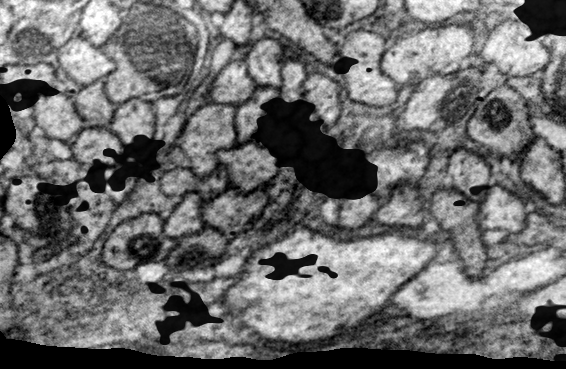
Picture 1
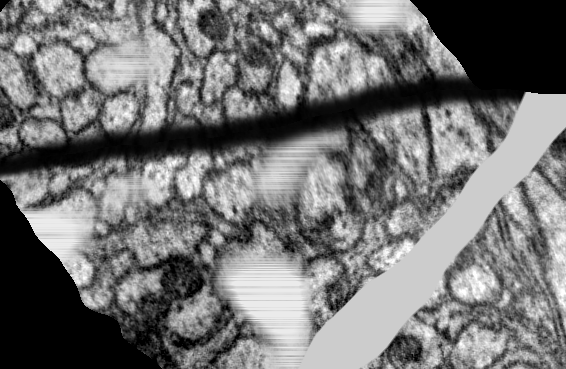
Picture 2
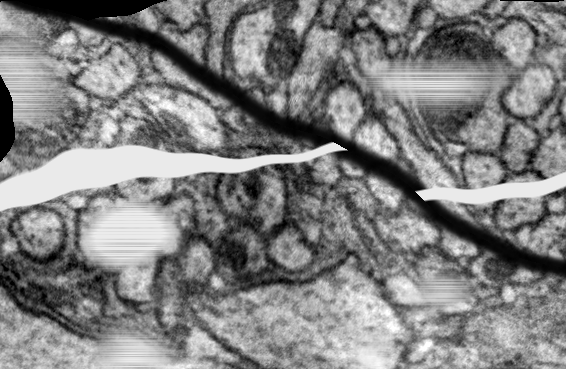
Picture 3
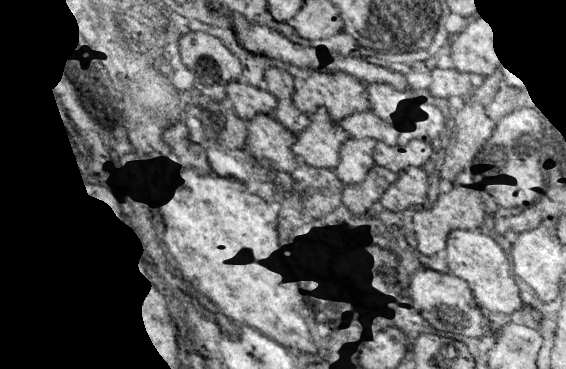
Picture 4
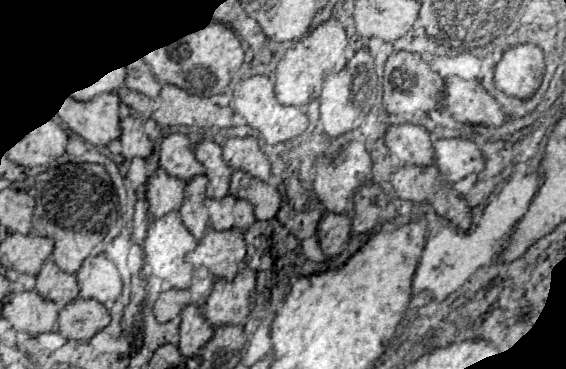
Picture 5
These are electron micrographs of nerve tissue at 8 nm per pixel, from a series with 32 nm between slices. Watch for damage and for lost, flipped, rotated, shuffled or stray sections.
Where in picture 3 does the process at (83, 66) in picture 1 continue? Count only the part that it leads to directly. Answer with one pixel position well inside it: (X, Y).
(530, 93)

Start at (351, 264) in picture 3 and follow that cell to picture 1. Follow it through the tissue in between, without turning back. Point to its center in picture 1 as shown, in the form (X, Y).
(302, 290)

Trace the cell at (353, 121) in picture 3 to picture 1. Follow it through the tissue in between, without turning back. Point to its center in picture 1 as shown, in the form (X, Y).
(263, 62)

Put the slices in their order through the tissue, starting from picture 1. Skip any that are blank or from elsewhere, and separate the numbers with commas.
1, 5, 4, 2, 3

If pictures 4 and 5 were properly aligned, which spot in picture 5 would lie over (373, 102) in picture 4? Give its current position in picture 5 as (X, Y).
(169, 207)

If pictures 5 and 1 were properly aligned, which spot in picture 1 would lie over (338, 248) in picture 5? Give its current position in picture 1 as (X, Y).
(353, 223)

